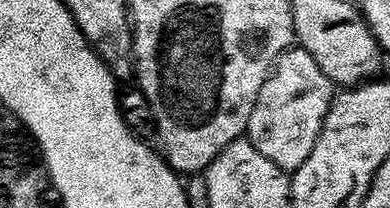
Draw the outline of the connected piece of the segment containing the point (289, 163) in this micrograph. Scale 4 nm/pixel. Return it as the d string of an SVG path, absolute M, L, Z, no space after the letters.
M291 46L275 60L264 86L260 86L245 135L250 144L256 146L264 158L276 162L276 166L283 170L298 168L300 162L312 154L312 146L316 146L320 126L335 95L335 85L331 84L324 70L312 62L312 54L303 48Z

